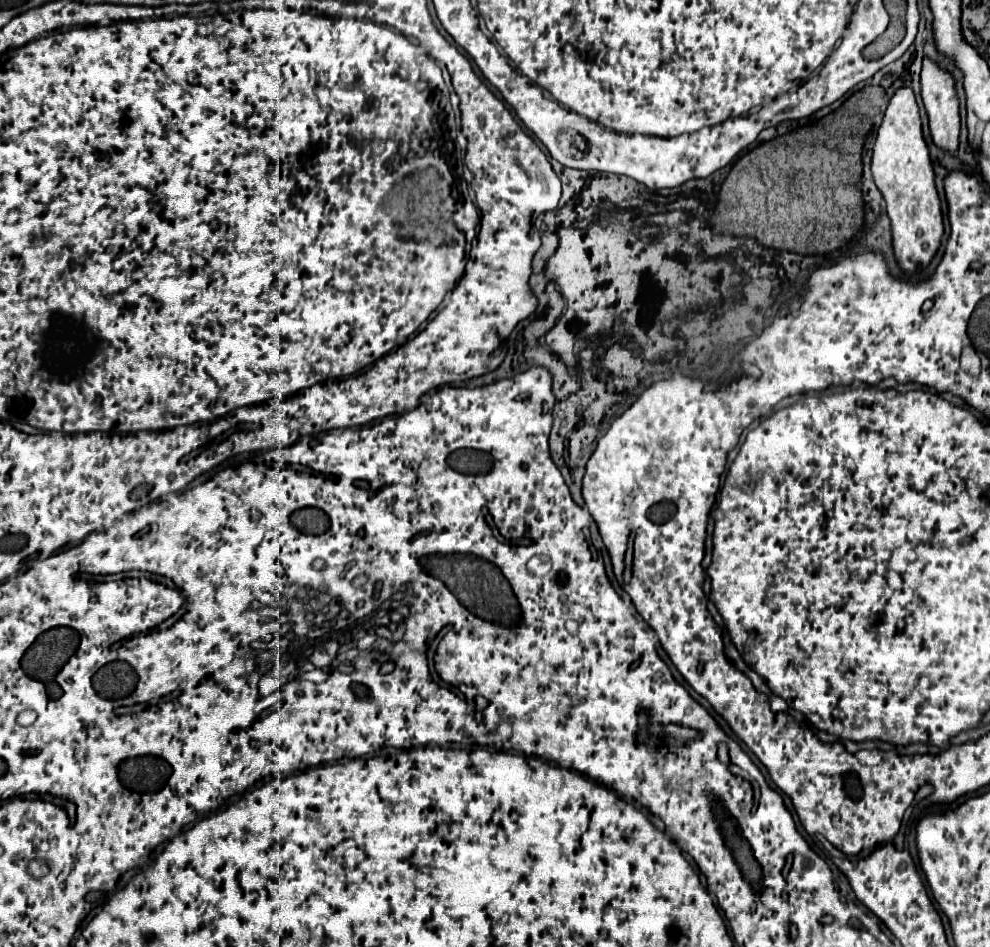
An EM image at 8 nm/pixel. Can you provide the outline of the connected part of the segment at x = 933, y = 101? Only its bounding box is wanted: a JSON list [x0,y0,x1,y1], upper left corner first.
[921,58,959,154]

